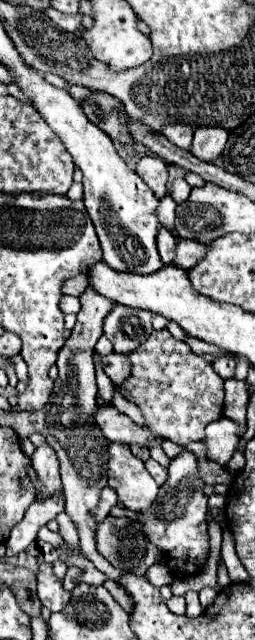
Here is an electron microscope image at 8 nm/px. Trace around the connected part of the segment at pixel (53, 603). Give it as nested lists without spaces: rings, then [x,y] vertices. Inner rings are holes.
[[[38,563],[38,599],[52,613],[62,611],[70,599],[70,591],[62,587],[62,581],[54,575],[52,563]]]

